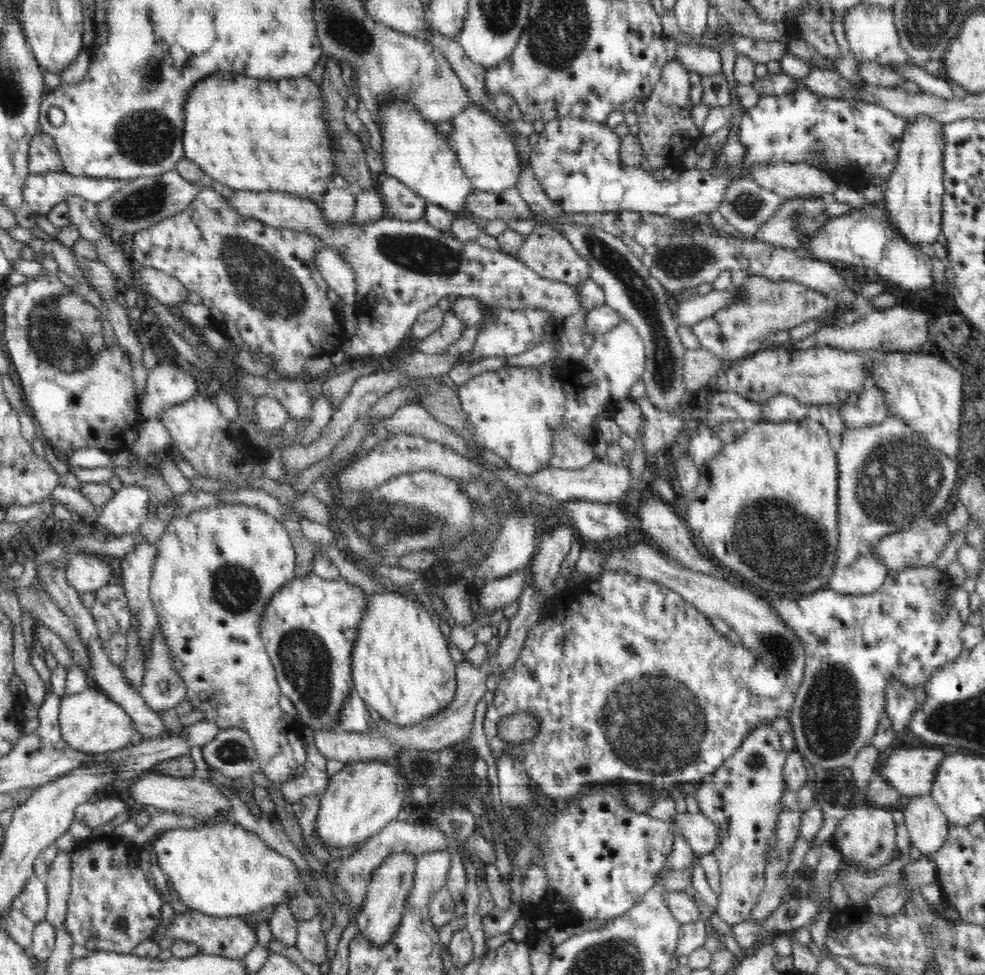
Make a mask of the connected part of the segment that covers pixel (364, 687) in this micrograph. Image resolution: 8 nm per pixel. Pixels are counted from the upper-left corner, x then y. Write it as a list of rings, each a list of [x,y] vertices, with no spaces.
[[[391,591],[372,592],[372,594],[368,594],[368,606],[363,610],[363,615],[361,616],[361,621],[359,622],[356,633],[356,640],[351,652],[351,677],[353,680],[353,688],[356,689],[358,695],[362,697],[362,700],[364,700],[368,706],[372,706],[374,710],[378,711],[382,719],[400,727],[407,727],[428,718],[430,715],[435,715],[438,711],[446,708],[455,699],[455,670],[457,667],[454,666],[454,661],[452,661],[450,653],[448,653],[448,641],[438,625],[439,618],[437,616],[430,615],[430,612],[422,606],[420,602],[415,602],[412,598],[407,598],[401,593],[399,594],[396,591]]]

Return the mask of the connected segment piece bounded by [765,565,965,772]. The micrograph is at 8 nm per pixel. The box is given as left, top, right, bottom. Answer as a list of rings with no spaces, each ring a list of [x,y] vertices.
[[[930,565],[919,566],[918,568],[906,567],[897,571],[889,570],[882,586],[871,592],[872,594],[864,594],[864,596],[845,596],[827,586],[826,588],[816,590],[815,593],[799,596],[795,599],[765,598],[776,609],[776,613],[782,617],[782,621],[792,628],[792,631],[804,643],[806,668],[803,674],[803,681],[795,691],[795,699],[790,712],[788,712],[788,719],[792,726],[791,732],[795,738],[794,750],[803,754],[811,772],[819,769],[849,769],[852,766],[852,760],[856,758],[857,752],[866,745],[872,745],[871,742],[873,741],[878,721],[881,714],[886,711],[885,686],[892,676],[896,676],[896,679],[902,685],[906,685],[912,691],[914,691],[916,686],[925,688],[929,676],[932,676],[935,670],[946,666],[961,653],[961,650],[964,649],[962,630],[965,622],[960,618],[960,614],[954,605],[954,598],[952,597],[953,587],[954,585],[948,575],[944,574],[936,565]]]

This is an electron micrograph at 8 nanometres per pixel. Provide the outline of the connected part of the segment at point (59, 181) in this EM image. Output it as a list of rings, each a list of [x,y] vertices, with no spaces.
[[[48,171],[44,174],[30,173],[23,184],[23,199],[26,206],[36,214],[48,214],[56,204],[66,200],[68,196],[81,196],[92,203],[99,203],[114,196],[118,190],[126,186],[127,180],[110,178],[92,178],[90,176],[72,175],[66,171]]]

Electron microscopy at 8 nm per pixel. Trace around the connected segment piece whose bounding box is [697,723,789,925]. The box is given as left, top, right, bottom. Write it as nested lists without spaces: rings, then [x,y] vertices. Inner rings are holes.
[[[760,723],[752,729],[741,745],[716,769],[698,788],[698,803],[701,812],[710,818],[719,829],[719,842],[713,851],[721,877],[721,892],[716,911],[728,925],[735,925],[750,919],[750,912],[761,897],[765,887],[765,868],[768,864],[768,844],[777,834],[778,818],[782,813],[782,796],[788,788],[782,779],[782,768],[789,753],[784,751],[780,734],[770,723]]]

